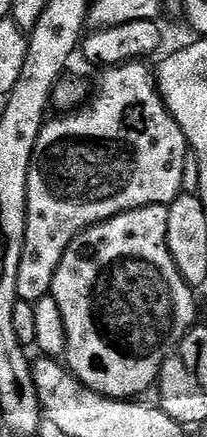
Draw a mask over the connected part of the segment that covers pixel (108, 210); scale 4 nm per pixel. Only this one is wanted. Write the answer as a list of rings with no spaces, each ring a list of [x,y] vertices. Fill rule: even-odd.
[[[134,62],[131,64],[118,64],[116,66],[109,66],[104,69],[105,72],[101,76],[101,85],[96,85],[95,95],[88,102],[81,105],[80,108],[76,109],[72,114],[61,114],[56,118],[58,120],[50,119],[46,123],[45,127],[42,128],[39,138],[37,139],[37,145],[33,151],[33,157],[31,158],[31,166],[29,167],[29,177],[27,178],[27,226],[25,227],[25,241],[23,242],[23,258],[19,258],[19,286],[17,287],[17,295],[20,299],[27,300],[30,302],[36,302],[42,300],[45,296],[50,295],[53,291],[53,279],[55,274],[59,270],[59,262],[63,262],[63,254],[67,254],[67,250],[71,246],[71,242],[75,237],[80,236],[86,228],[95,225],[101,224],[104,220],[109,220],[112,216],[118,216],[120,212],[129,212],[133,208],[146,208],[152,204],[164,204],[166,206],[173,203],[178,196],[182,195],[183,189],[181,183],[183,182],[183,166],[185,165],[186,156],[190,155],[191,149],[189,143],[185,140],[185,135],[180,126],[175,122],[175,118],[167,110],[165,105],[165,100],[162,98],[161,93],[157,91],[157,78],[152,67],[148,68],[148,63],[145,62]]]

